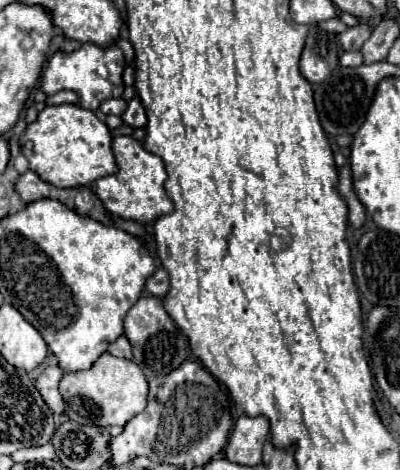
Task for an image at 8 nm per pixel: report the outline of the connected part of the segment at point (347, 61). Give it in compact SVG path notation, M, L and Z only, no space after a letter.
M347 51L347 53L341 55L339 63L343 67L357 67L357 65L363 63L363 55L361 55L361 51Z

